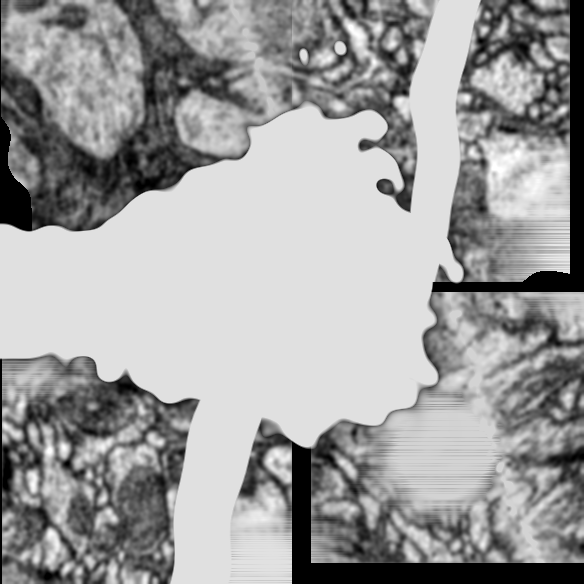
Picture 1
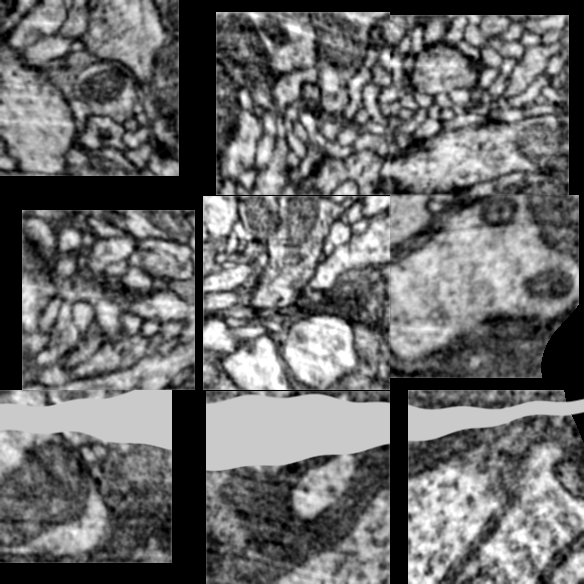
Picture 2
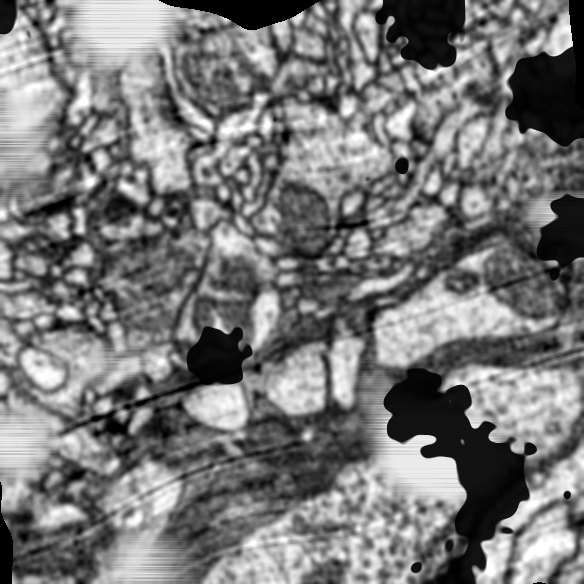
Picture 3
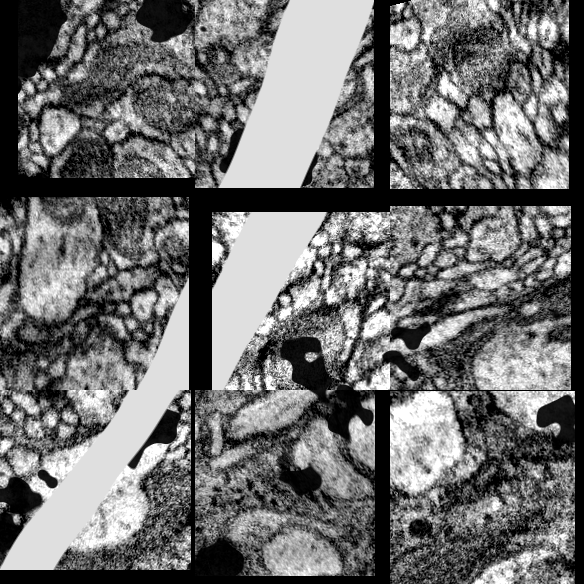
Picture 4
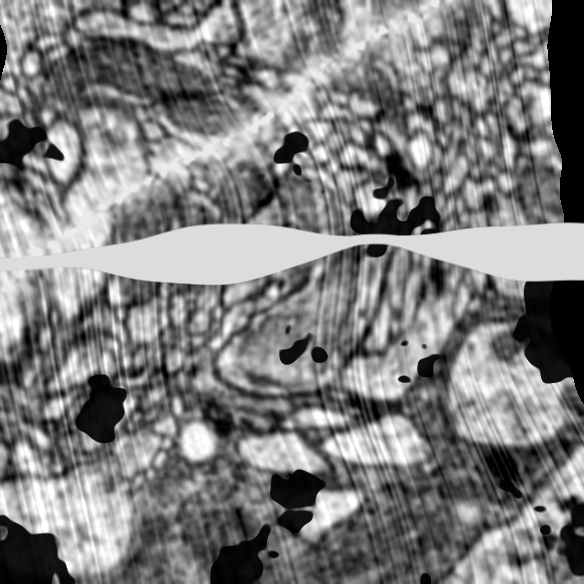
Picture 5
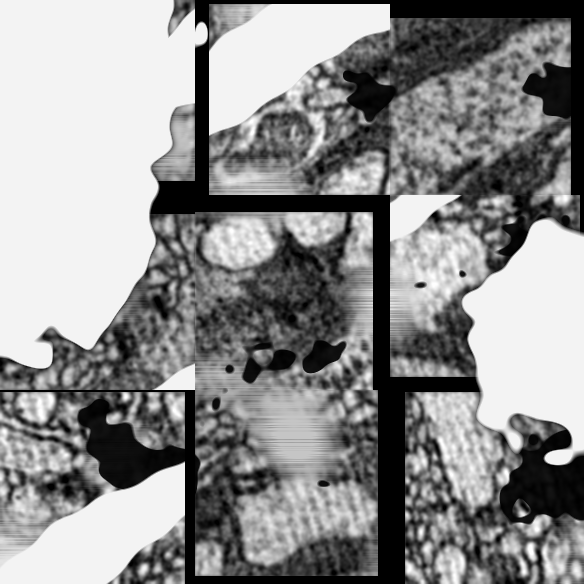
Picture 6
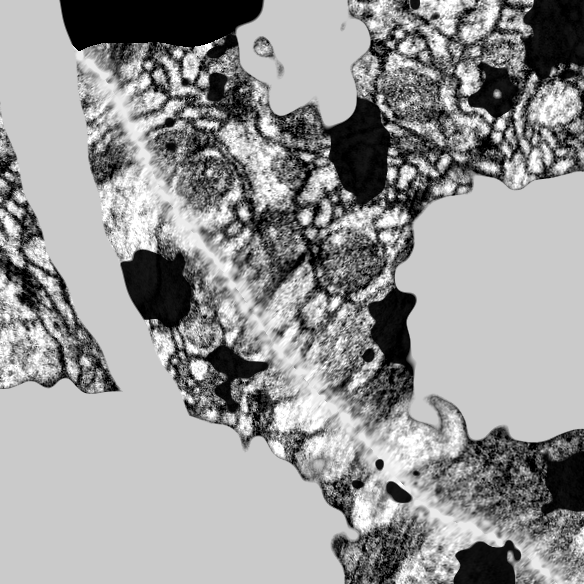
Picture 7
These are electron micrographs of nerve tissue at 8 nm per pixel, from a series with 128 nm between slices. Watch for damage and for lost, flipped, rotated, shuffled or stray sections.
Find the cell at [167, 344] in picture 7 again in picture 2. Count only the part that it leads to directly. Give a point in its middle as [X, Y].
[106, 251]

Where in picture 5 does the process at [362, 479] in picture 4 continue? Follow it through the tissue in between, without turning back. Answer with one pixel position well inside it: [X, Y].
[283, 455]

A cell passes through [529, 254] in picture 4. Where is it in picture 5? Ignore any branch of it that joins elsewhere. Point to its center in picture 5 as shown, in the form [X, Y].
[386, 380]

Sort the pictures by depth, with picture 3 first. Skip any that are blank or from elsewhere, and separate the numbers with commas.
3, 6, 2, 7, 5, 1, 4

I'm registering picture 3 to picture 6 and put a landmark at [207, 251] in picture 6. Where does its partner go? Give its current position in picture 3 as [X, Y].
[203, 421]

